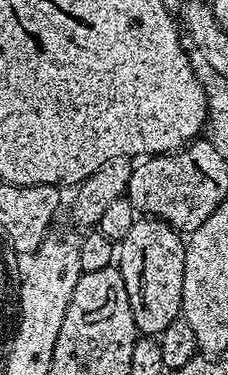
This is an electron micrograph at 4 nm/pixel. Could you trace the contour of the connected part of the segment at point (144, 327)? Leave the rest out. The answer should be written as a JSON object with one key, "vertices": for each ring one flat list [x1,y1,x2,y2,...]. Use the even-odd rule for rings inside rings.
{"vertices":[[154,218,136,219,129,234,118,241,117,267,125,282,125,294,129,294,129,310,133,310,136,333,157,338,169,322,180,319,186,253,184,237,163,220]]}

